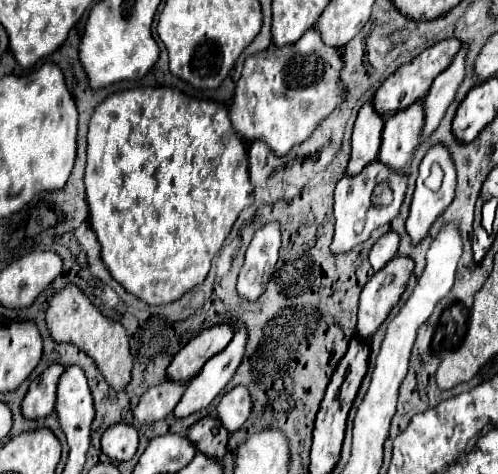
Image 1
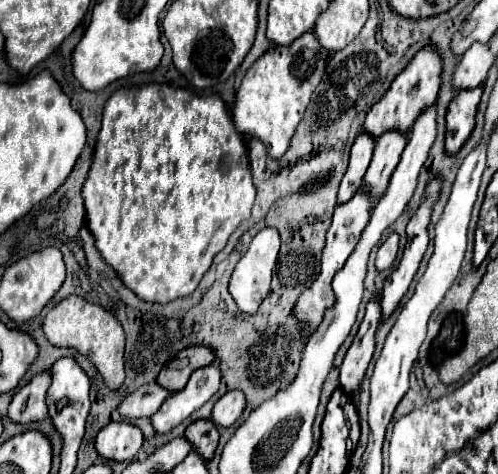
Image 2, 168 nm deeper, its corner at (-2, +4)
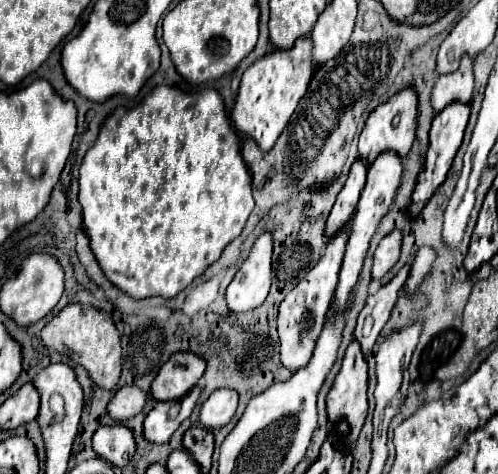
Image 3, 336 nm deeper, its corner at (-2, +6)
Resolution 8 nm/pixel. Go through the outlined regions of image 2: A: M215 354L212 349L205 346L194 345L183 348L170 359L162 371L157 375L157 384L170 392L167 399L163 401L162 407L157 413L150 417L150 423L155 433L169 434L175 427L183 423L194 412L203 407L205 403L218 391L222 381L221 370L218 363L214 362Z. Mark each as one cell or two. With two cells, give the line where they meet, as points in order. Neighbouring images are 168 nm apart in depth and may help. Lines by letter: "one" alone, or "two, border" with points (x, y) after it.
A: two, border (214, 362), (198, 368), (188, 378), (183, 388), (170, 393)

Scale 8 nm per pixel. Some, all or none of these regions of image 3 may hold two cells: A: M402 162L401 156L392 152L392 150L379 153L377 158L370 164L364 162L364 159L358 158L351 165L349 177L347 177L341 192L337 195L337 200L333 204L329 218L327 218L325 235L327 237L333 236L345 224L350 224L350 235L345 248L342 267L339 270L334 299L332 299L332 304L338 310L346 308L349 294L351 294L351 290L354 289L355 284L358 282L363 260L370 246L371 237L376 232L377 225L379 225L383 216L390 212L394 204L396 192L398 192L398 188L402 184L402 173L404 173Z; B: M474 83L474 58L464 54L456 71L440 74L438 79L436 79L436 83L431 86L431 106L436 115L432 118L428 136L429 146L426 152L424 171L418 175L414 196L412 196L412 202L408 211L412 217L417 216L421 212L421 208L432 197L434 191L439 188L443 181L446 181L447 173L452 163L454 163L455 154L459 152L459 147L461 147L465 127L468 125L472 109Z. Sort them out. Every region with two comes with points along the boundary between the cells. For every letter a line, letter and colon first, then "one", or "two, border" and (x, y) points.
A: two, border (368, 164), (365, 181), (349, 222)
B: two, border (470, 103), (452, 100), (436, 113)

